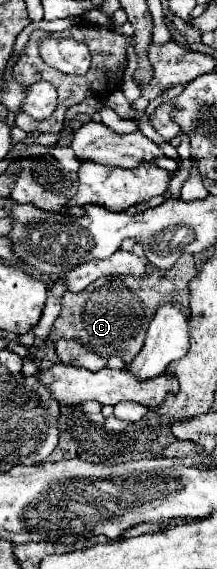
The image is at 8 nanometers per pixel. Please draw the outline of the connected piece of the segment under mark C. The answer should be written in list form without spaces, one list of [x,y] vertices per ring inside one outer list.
[[[184,254],[170,270],[146,274],[142,278],[134,276],[114,276],[114,278],[100,278],[92,282],[82,294],[66,292],[62,298],[62,312],[52,326],[48,336],[50,342],[58,340],[76,340],[88,346],[96,354],[120,356],[124,362],[132,362],[138,350],[144,344],[144,336],[148,324],[152,322],[158,306],[166,302],[166,298],[178,296],[188,298],[188,284],[198,274],[196,262],[192,254]]]

